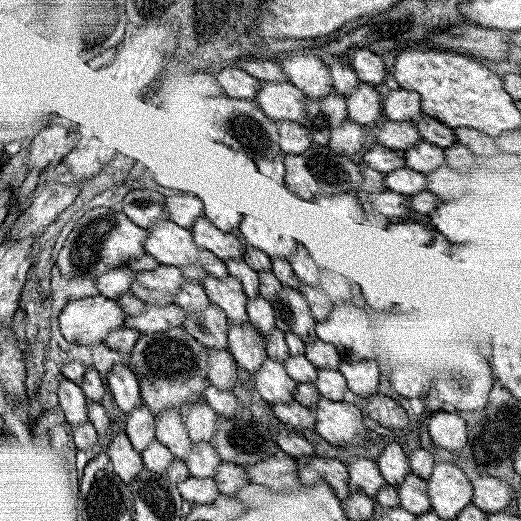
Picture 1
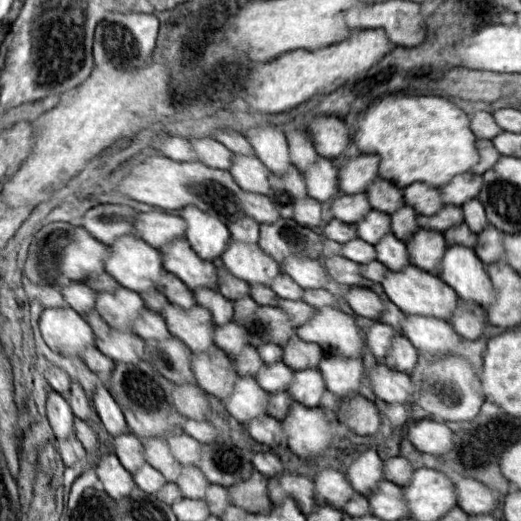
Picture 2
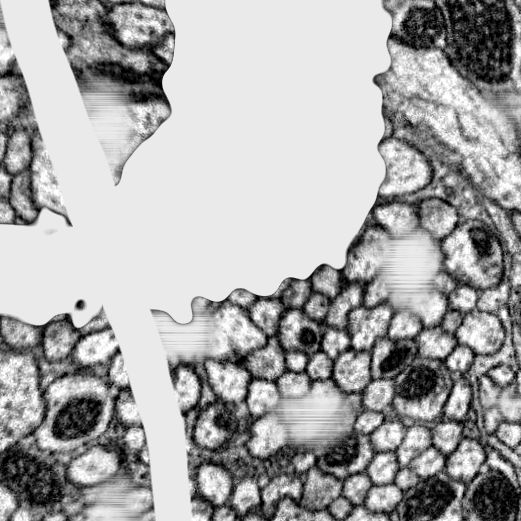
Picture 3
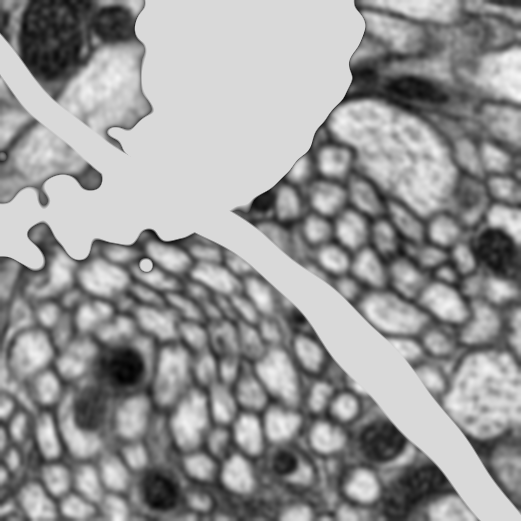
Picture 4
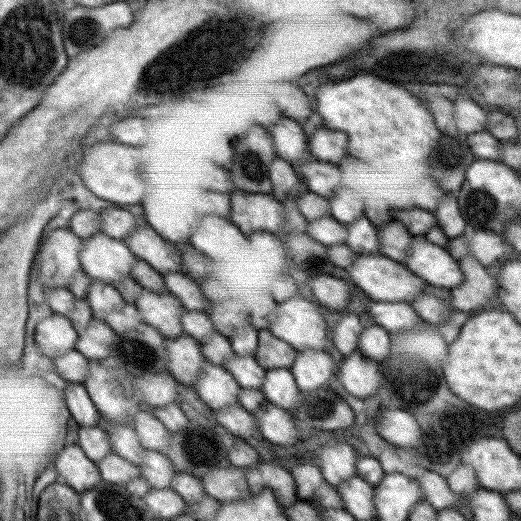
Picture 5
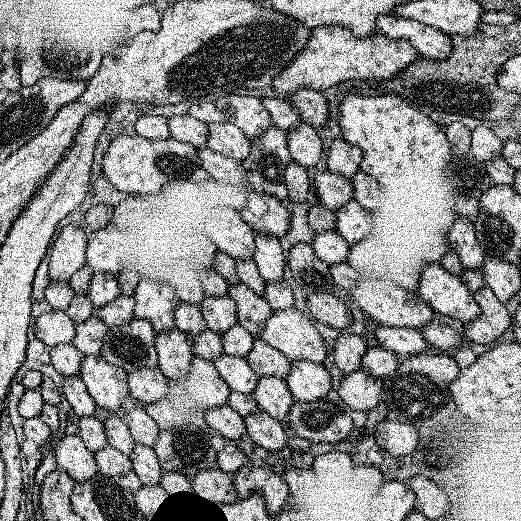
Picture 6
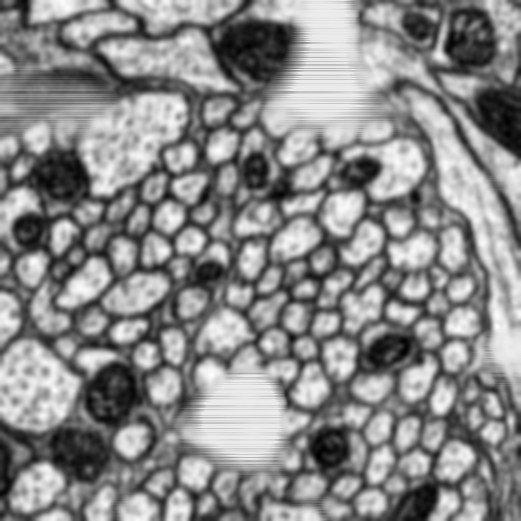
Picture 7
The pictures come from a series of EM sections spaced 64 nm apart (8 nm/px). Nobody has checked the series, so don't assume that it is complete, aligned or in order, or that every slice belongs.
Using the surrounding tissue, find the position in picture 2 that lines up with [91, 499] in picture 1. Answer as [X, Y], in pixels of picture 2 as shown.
[78, 516]

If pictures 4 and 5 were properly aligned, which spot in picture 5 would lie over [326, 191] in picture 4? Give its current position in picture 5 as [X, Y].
[326, 175]

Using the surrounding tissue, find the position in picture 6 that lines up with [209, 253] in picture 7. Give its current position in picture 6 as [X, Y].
[306, 255]

